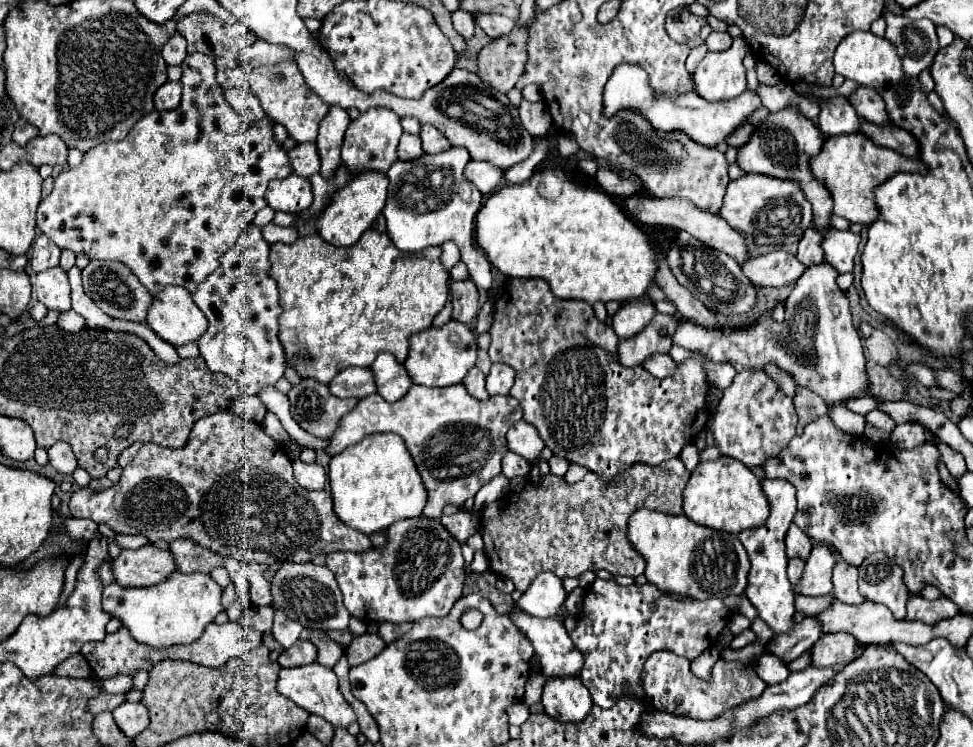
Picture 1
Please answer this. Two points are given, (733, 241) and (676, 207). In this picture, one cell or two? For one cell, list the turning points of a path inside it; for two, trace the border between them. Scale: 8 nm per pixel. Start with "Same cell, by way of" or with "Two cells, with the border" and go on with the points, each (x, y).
Same cell, by way of (705, 226)

